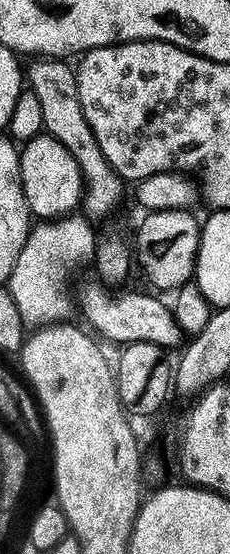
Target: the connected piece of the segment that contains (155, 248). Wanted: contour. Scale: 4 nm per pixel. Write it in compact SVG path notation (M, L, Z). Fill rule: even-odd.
M191 209L166 210L145 213L134 240L135 265L144 269L144 278L156 292L175 292L187 282L193 281L196 273L196 257L200 247L201 219L192 215Z

